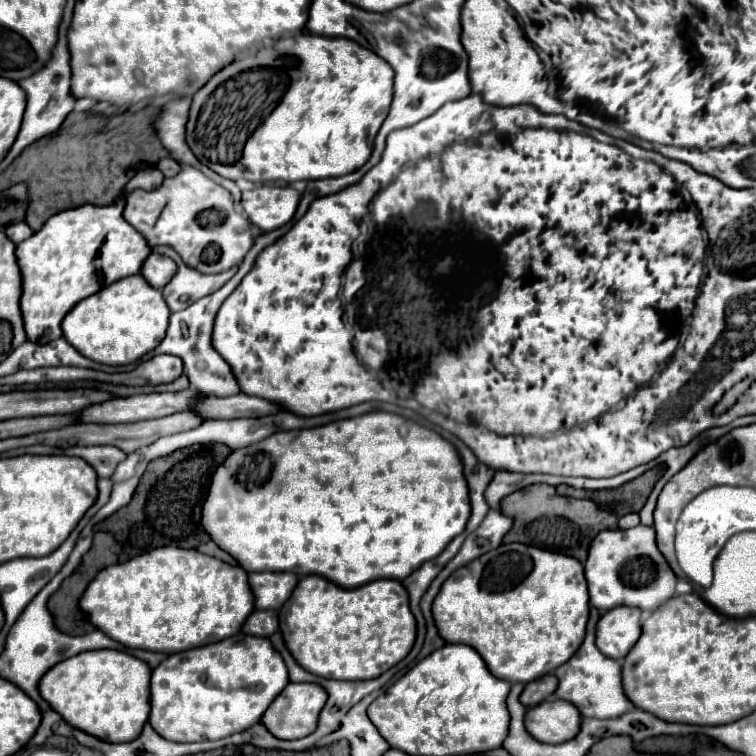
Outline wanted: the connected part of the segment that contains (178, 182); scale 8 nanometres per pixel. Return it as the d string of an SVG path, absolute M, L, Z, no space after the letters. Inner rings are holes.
M182 165L180 173L164 179L158 191L134 189L128 193L124 219L146 237L150 247L170 245L188 267L200 273L222 273L240 265L254 245L252 225L248 219L236 213L230 191L208 179L192 165ZM150 193L164 193L166 199L166 205L162 207L156 221L150 219Z

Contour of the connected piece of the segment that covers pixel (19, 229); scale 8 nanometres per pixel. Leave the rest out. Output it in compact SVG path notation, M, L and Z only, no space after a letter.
M26 221L12 223L12 225L8 225L8 227L6 227L6 235L8 235L16 245L18 245L18 243L22 243L24 239L28 239L32 233L34 233L34 231L30 229L30 225L28 225Z

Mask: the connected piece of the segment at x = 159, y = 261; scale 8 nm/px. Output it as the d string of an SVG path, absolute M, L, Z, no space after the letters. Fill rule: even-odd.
M150 253L142 265L142 277L156 289L162 289L174 277L174 273L176 273L176 263L160 253Z

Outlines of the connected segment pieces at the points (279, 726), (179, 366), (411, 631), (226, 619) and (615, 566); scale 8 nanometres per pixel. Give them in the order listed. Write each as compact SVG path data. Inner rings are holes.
M288 683L286 689L274 699L270 709L264 713L262 723L270 729L272 735L280 739L306 737L316 731L320 711L324 709L326 701L328 701L328 693L324 687L318 687L318 683Z
M156 355L144 363L140 363L134 371L130 373L120 373L120 379L116 383L126 383L126 385L144 385L144 383L168 383L180 377L184 371L182 359L174 355Z
M308 575L298 581L294 593L280 609L280 629L286 641L286 647L294 659L312 671L314 675L328 679L372 679L400 663L412 649L416 641L416 619L410 611L410 599L406 599L406 589L400 581L378 579L356 589L344 589L332 585L320 575Z
M158 547L148 553L136 555L126 563L104 567L84 591L80 599L80 609L100 631L110 635L124 647L160 651L168 655L180 653L222 641L242 631L242 623L254 611L254 595L250 595L246 575L248 573L240 565L228 565L196 549Z
M638 525L626 531L600 531L590 543L588 561L584 567L590 605L600 611L608 611L620 605L654 611L676 593L678 577L656 545L656 531L646 525Z

